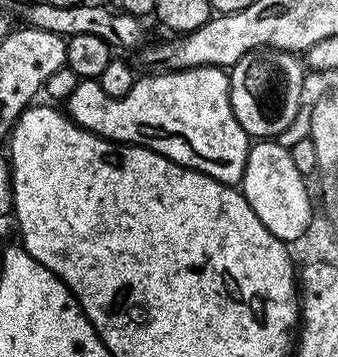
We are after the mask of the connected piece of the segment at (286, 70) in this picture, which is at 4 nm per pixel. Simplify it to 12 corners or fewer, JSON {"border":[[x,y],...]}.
{"border":[[277,48],[230,69],[230,106],[250,138],[280,138],[304,100],[305,65]]}

